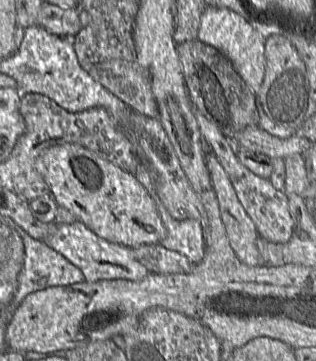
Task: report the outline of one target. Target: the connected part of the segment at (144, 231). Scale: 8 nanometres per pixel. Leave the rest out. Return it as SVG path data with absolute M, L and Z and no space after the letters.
M74 143L48 147L37 158L36 168L44 177L50 194L58 206L69 210L77 221L85 224L97 236L129 248L145 244L160 244L165 239L166 228L160 218L156 203L135 175Z

